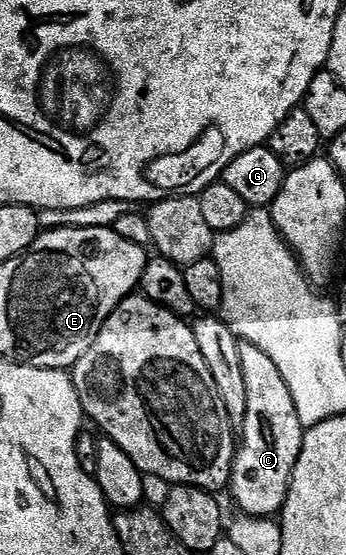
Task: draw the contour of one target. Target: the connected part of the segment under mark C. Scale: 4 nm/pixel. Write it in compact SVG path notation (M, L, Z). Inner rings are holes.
M240 340L241 367L249 403L241 426L241 440L231 465L229 494L239 504L238 512L248 517L274 518L287 502L291 476L303 450L305 427L297 415L289 383L285 383L277 363L253 343Z

